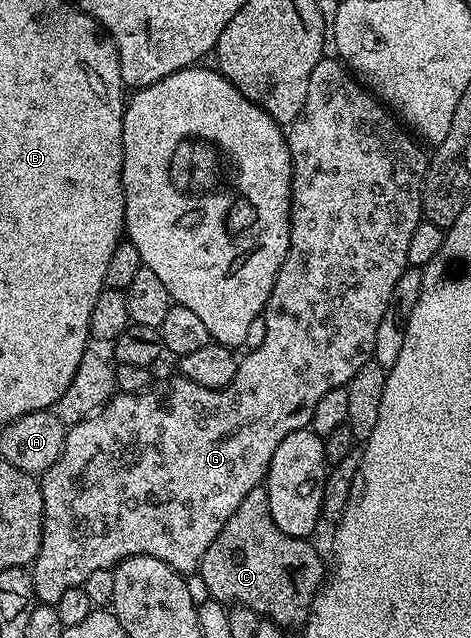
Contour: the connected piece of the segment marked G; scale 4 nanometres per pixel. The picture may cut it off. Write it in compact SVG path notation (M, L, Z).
M323 58L316 62L312 78L308 82L308 98L304 98L304 110L288 128L290 161L292 162L292 182L290 183L290 249L280 266L280 274L272 286L272 294L266 303L266 333L260 346L249 349L238 362L236 378L223 388L196 386L181 374L174 374L171 380L162 380L145 392L118 392L93 416L71 424L66 429L66 441L60 458L47 472L41 473L40 483L43 494L42 541L39 554L32 563L30 577L34 583L34 595L39 604L60 602L60 594L69 588L80 588L96 570L112 570L121 560L133 556L160 558L168 566L183 574L197 573L202 565L204 550L216 542L216 534L224 530L224 522L236 514L236 506L248 498L248 490L259 487L266 479L272 454L276 446L288 438L290 432L307 427L316 411L316 402L328 394L328 390L345 388L350 379L369 362L374 354L376 330L388 302L392 298L392 286L400 282L408 267L408 245L416 226L424 219L422 210L422 182L426 179L428 167L427 153L422 153L419 141L351 73L345 64L334 58Z

